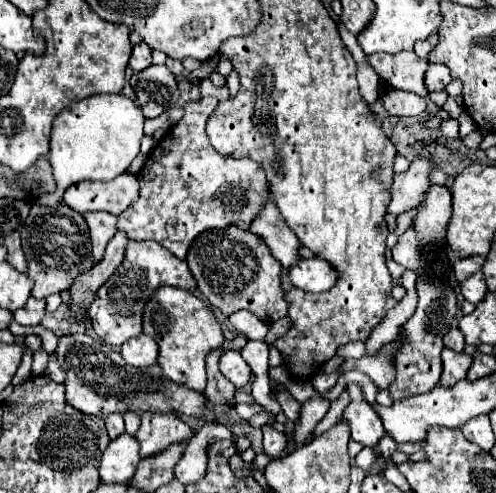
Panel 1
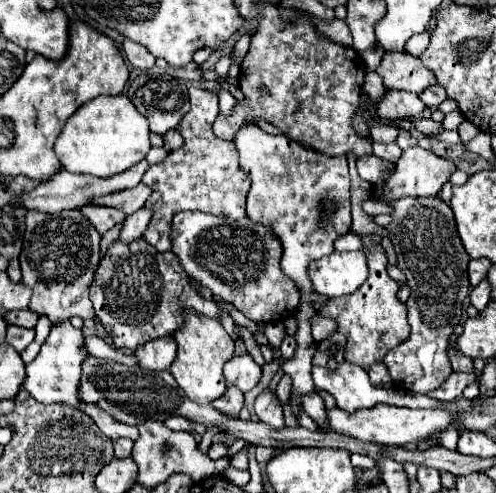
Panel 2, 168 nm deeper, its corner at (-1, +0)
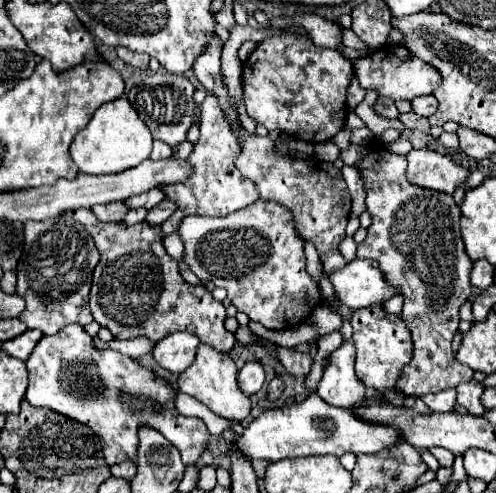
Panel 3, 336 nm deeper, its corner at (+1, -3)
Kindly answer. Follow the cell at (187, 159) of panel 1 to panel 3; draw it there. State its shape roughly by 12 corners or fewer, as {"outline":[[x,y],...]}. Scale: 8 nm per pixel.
{"outline":[[208,93],[190,177],[160,187],[186,215],[226,217],[258,199],[234,167],[234,133]]}

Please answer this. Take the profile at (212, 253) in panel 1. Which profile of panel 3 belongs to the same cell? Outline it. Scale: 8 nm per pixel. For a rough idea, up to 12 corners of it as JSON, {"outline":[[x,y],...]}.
{"outline":[[278,203],[188,215],[182,263],[266,329],[320,305]]}

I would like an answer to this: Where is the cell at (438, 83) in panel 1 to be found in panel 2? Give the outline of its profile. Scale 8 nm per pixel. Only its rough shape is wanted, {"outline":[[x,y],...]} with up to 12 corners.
{"outline":[[442,86],[426,88],[420,92],[428,108],[438,108],[446,100],[446,90]]}

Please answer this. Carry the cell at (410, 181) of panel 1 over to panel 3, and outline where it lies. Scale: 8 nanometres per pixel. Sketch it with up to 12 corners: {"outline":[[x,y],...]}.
{"outline":[[428,149],[406,155],[412,185],[452,193],[468,175]]}

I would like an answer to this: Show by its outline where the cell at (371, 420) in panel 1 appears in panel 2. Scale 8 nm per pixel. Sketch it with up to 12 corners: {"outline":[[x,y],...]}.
{"outline":[[340,362],[312,368],[314,384],[354,412],[376,404],[469,411],[464,398],[442,402],[404,389],[374,388],[368,372]]}

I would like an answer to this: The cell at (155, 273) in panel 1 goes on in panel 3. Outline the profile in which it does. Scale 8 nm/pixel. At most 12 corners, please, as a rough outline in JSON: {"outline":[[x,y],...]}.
{"outline":[[68,211],[102,255],[90,309],[120,341],[188,331],[232,349],[224,305],[160,227]]}

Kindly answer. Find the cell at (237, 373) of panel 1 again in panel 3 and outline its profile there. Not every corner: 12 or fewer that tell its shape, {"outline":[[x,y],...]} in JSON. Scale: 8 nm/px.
{"outline":[[250,361],[238,371],[244,395],[260,391],[264,369]]}

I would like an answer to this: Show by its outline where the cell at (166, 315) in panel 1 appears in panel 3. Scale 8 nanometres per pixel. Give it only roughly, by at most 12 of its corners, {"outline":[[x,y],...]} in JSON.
{"outline":[[198,345],[178,389],[228,421],[250,413],[228,353]]}

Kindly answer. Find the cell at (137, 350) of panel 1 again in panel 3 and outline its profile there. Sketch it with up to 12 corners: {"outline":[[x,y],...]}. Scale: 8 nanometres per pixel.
{"outline":[[172,333],[154,343],[162,369],[182,373],[192,365],[200,341]]}

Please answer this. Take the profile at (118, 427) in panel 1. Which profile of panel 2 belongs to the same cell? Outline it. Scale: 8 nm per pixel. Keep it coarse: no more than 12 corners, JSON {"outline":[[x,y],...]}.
{"outline":[[132,440],[114,442],[116,458],[128,458],[132,454]]}

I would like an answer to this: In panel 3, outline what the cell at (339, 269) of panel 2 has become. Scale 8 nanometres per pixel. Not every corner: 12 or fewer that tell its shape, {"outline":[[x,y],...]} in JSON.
{"outline":[[354,259],[328,279],[350,309],[384,303],[396,289],[374,259]]}

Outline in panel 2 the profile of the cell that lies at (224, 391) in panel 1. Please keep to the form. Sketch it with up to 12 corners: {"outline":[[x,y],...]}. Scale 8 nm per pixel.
{"outline":[[230,386],[222,398],[212,402],[216,410],[238,418],[244,394]]}

